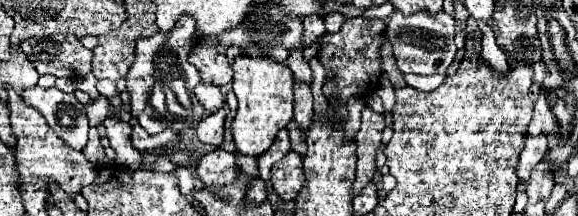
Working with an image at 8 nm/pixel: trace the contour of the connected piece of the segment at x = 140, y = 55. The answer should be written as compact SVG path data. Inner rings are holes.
M181 17L177 21L177 25L169 31L169 33L157 33L153 37L139 37L137 41L137 49L135 49L135 61L127 73L127 91L131 95L129 99L129 105L131 105L131 115L139 121L139 125L151 133L151 135L157 135L161 133L163 129L175 129L175 131L181 131L181 129L187 129L187 127L193 127L197 125L203 117L205 117L205 107L197 101L197 97L193 95L193 87L201 81L199 79L199 73L193 65L189 65L187 57L189 57L189 51L191 51L191 37L195 33L195 19L193 17ZM161 77L181 77L185 81L185 87L191 95L191 101L193 101L193 109L191 109L191 119L175 119L175 121L165 121L165 119L157 119L153 109L149 107L149 97L153 93L153 87L155 83L161 79Z

